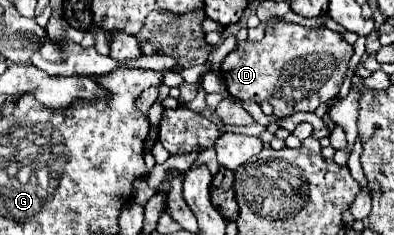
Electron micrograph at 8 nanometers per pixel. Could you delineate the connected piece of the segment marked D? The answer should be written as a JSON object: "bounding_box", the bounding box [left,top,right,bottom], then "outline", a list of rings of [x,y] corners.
{"bounding_box":[221,16,355,118],"outline":[[[271,16],[263,24],[265,38],[261,42],[239,42],[221,64],[221,76],[233,98],[269,102],[277,118],[287,118],[299,110],[315,112],[339,94],[339,86],[347,78],[349,60],[355,52],[339,32],[285,22],[279,16]]]}

